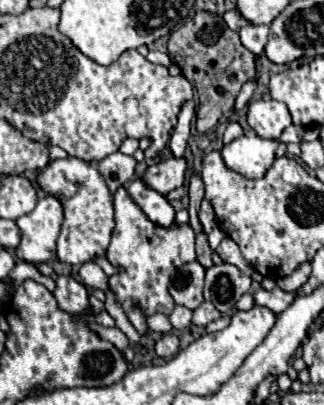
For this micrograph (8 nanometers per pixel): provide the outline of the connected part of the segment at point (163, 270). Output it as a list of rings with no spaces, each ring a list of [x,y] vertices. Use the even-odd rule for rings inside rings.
[[[120,186],[114,194],[114,208],[116,208],[116,226],[112,230],[110,244],[106,248],[106,258],[112,266],[122,270],[108,278],[108,286],[114,292],[118,304],[126,312],[132,326],[140,334],[148,334],[146,318],[156,312],[170,314],[176,306],[168,292],[168,282],[176,268],[196,260],[194,230],[190,228],[190,224],[172,224],[168,228],[154,224],[144,214],[144,210],[130,198],[124,186]]]

